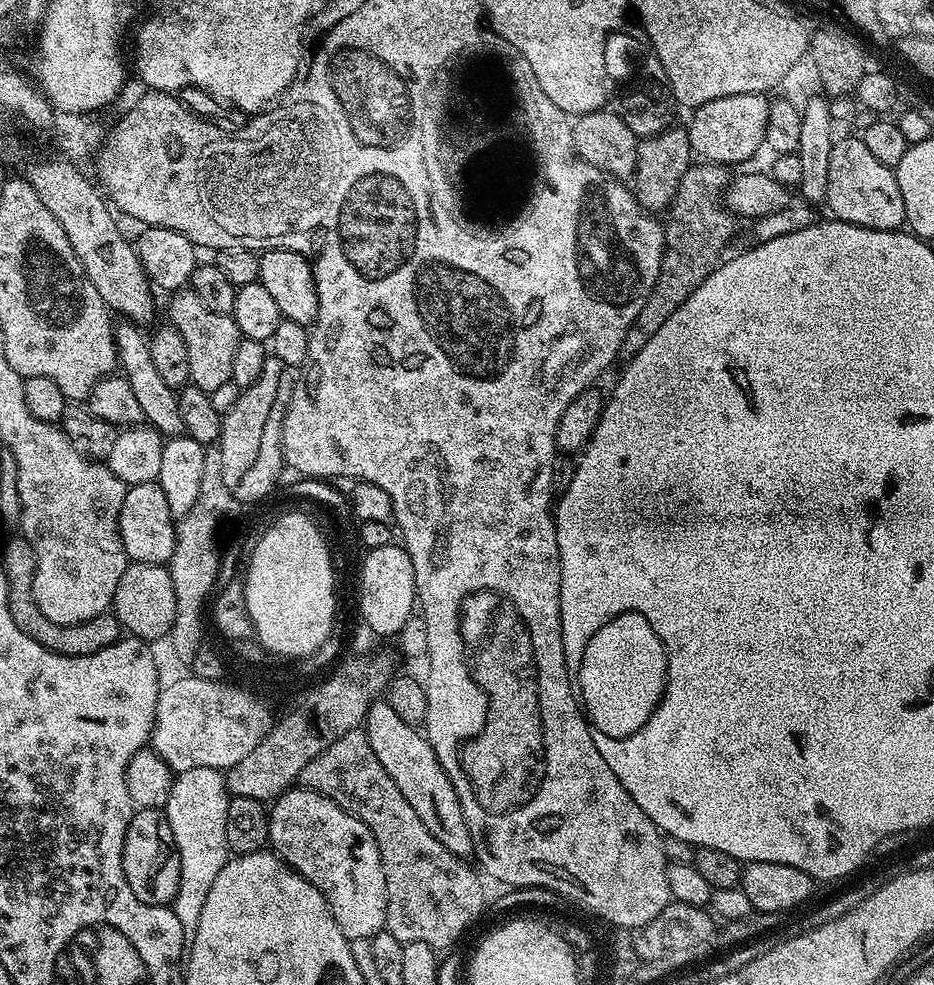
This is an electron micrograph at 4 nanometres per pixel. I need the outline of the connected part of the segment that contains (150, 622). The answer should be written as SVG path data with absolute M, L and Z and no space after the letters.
M146 562L129 563L128 569L118 582L118 590L114 590L111 611L119 622L121 629L129 637L153 642L171 633L174 626L176 603L174 602L174 582L170 582L170 574L163 564L147 564Z

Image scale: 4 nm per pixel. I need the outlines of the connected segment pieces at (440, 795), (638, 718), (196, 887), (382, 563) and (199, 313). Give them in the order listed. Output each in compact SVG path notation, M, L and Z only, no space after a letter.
M384 698L377 699L369 707L362 731L368 735L370 747L378 757L378 762L382 762L382 770L394 778L398 790L402 790L402 798L406 798L414 814L422 818L422 826L426 826L426 830L434 834L434 838L438 838L438 842L442 842L450 854L461 858L471 857L474 852L472 839L462 814L462 806L458 802L458 794L452 779L446 770L442 770L427 735L419 727L402 722L402 718L398 718L398 713Z
M637 612L615 616L590 638L576 673L576 684L591 727L615 740L636 733L660 703L667 676L665 646L645 616Z
M194 767L175 775L170 798L164 807L179 854L178 894L175 895L170 907L182 925L185 949L192 948L194 944L206 895L209 894L210 887L230 856L226 842L226 810L229 808L229 799L225 775L219 769Z
M399 543L369 548L360 564L360 620L377 638L399 637L402 626L413 616L417 607L414 562Z
M181 290L171 297L172 305L168 308L167 319L182 334L186 342L186 351L190 357L190 381L202 391L211 394L218 386L232 383L234 353L238 351L241 334L231 316L214 314L203 304L202 298L190 290Z

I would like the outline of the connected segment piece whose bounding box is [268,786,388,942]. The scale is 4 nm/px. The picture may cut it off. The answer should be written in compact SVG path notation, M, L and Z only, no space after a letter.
M293 786L271 801L268 813L268 844L271 851L324 895L334 914L334 922L338 922L342 934L349 942L371 940L373 936L385 931L388 901L386 874L382 858L378 854L378 846L374 842L374 834L370 834L370 830L358 818L354 818L349 812L330 802L330 798L314 790Z

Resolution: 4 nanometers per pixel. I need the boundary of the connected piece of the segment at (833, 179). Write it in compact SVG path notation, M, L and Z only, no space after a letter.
M844 136L835 141L830 150L830 170L826 174L826 182L824 183L824 200L833 217L843 220L845 224L857 224L863 228L873 228L879 232L895 232L905 227L906 206L902 202L902 190L898 190L898 182L896 181L895 171L886 166L882 166L882 162L878 162L878 158L874 158L874 154L870 154L870 149L866 147L866 142L859 136Z

